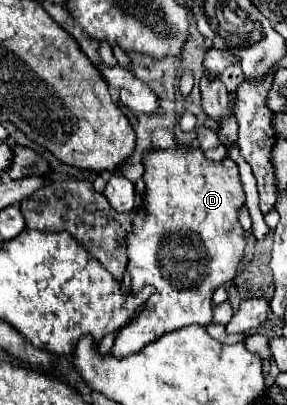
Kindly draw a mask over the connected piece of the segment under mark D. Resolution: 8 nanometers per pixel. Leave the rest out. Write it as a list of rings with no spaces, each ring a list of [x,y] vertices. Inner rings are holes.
[[[174,146],[170,150],[148,152],[144,166],[144,208],[148,214],[138,214],[132,234],[128,234],[128,272],[132,276],[132,292],[138,292],[146,284],[154,286],[156,292],[146,300],[144,310],[118,332],[110,350],[116,358],[140,352],[170,330],[188,324],[210,324],[212,294],[236,276],[246,244],[244,228],[236,218],[238,208],[244,204],[244,190],[234,160],[212,162],[202,150],[188,154]]]

